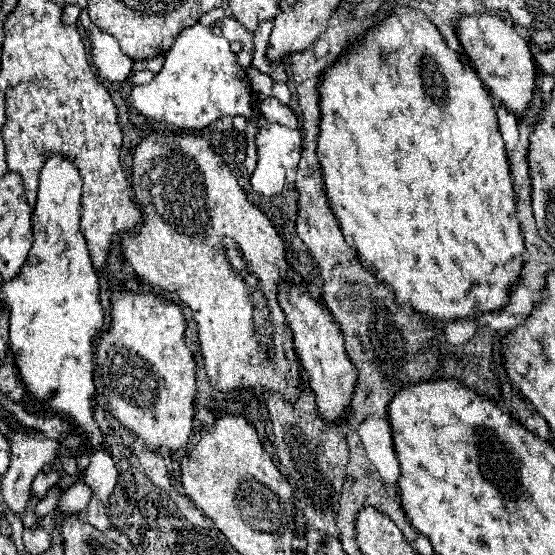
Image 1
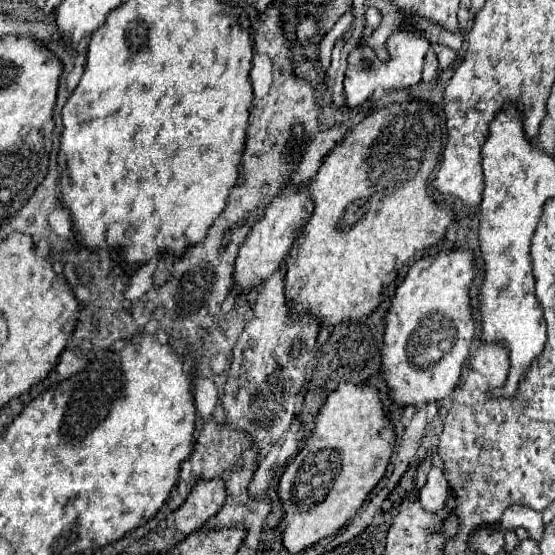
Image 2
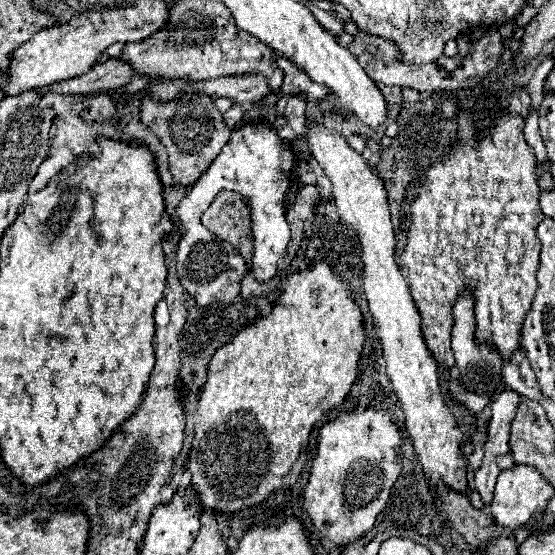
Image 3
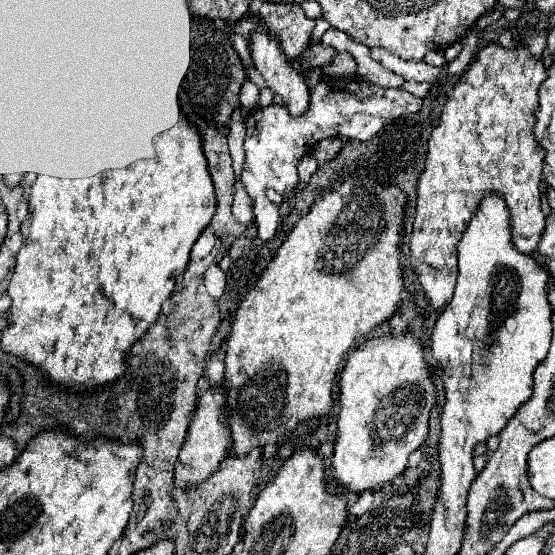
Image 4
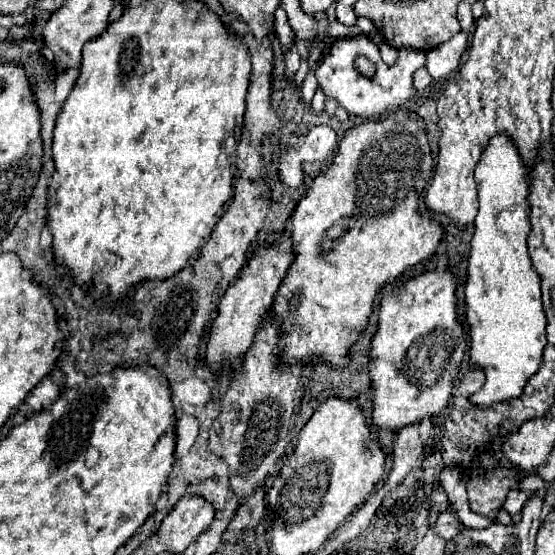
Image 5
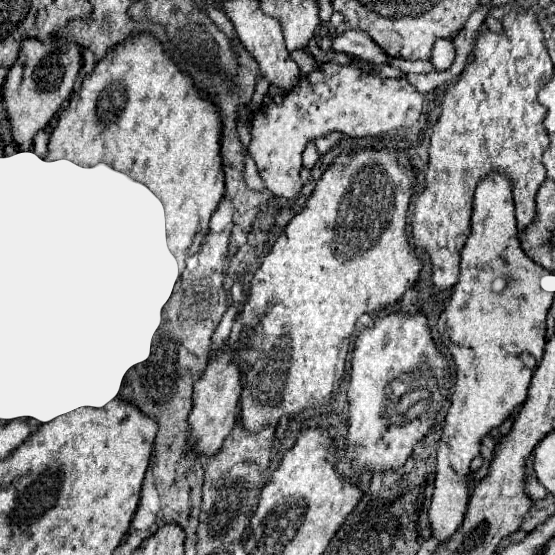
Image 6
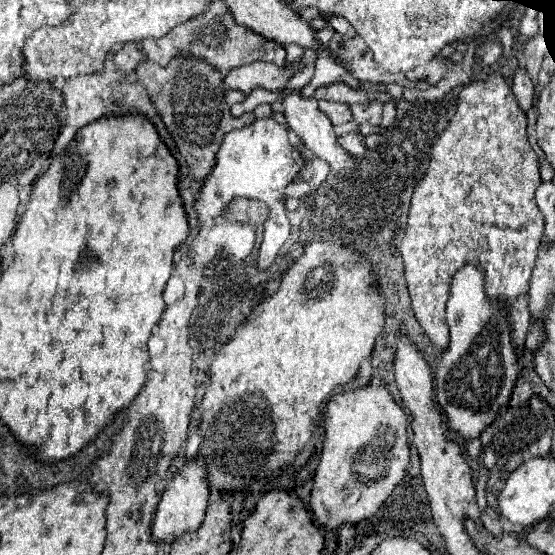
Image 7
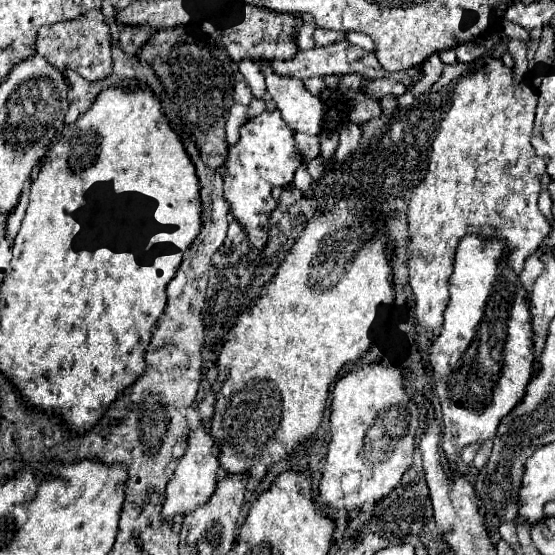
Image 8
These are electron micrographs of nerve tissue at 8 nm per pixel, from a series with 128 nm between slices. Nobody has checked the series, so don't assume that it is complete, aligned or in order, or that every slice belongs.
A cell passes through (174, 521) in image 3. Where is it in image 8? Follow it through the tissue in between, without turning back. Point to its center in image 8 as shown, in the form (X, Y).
(196, 477)

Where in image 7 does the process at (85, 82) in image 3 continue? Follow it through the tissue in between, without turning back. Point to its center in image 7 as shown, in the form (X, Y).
(132, 54)

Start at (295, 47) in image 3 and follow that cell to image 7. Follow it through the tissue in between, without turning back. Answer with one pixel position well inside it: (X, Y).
(255, 4)

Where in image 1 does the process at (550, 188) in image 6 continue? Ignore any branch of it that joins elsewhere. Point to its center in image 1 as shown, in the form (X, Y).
(8, 224)

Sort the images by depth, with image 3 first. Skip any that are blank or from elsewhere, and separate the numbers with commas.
3, 7, 8, 4, 6, 1, 5, 2

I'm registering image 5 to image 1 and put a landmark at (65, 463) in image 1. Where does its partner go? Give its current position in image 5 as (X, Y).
(489, 463)

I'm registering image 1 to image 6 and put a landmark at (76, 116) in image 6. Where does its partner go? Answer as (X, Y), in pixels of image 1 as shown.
(478, 116)

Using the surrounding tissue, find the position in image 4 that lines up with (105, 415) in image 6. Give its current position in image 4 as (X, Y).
(105, 415)

